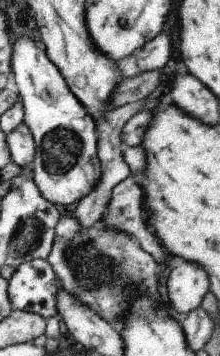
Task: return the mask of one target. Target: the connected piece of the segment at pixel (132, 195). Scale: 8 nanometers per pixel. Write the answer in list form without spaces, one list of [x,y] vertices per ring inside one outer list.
[[[129,175],[111,189],[108,207],[103,212],[98,225],[107,229],[117,229],[128,233],[137,240],[139,247],[153,257],[159,269],[165,266],[164,262],[168,253],[159,247],[153,239],[154,235],[147,230],[146,222],[141,220],[141,188],[132,176]]]

